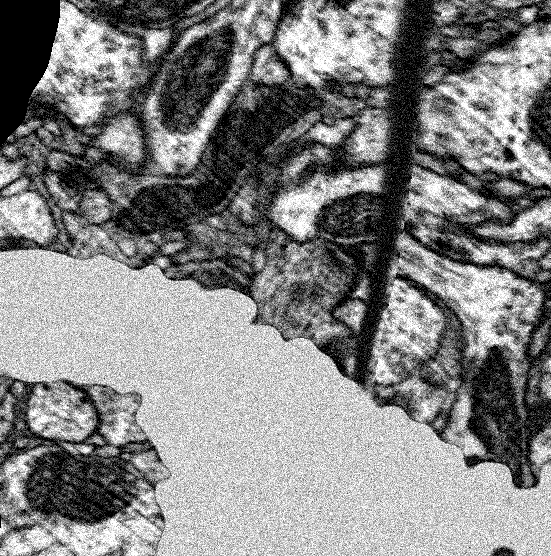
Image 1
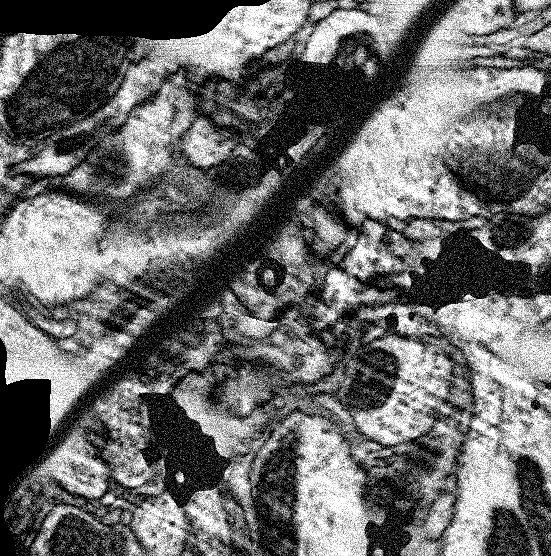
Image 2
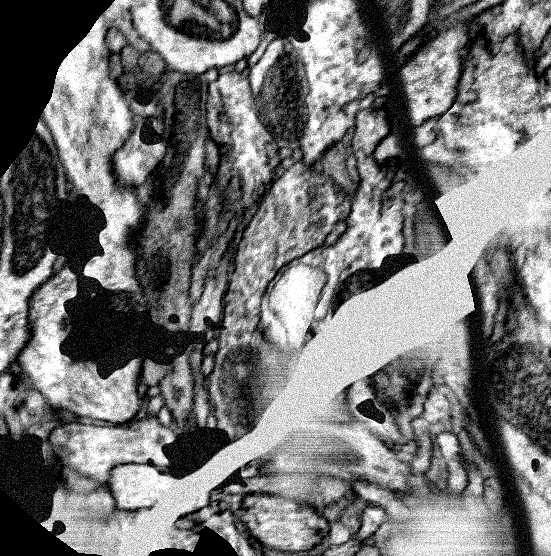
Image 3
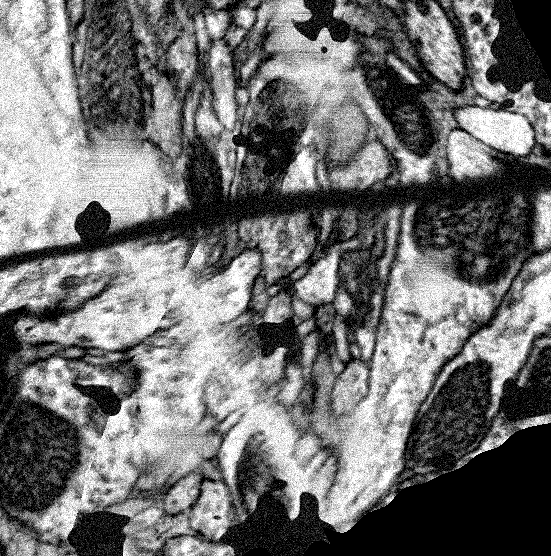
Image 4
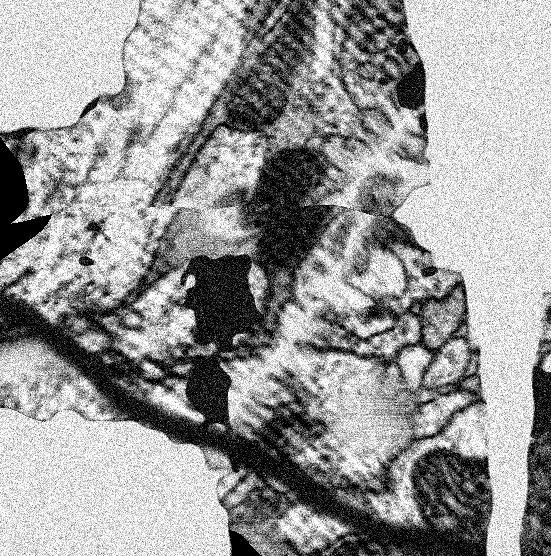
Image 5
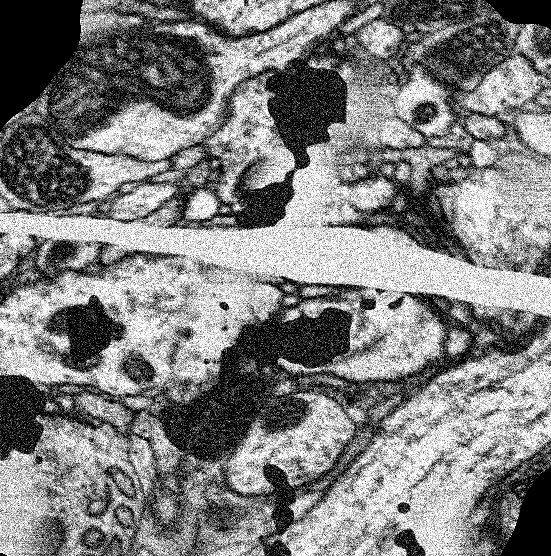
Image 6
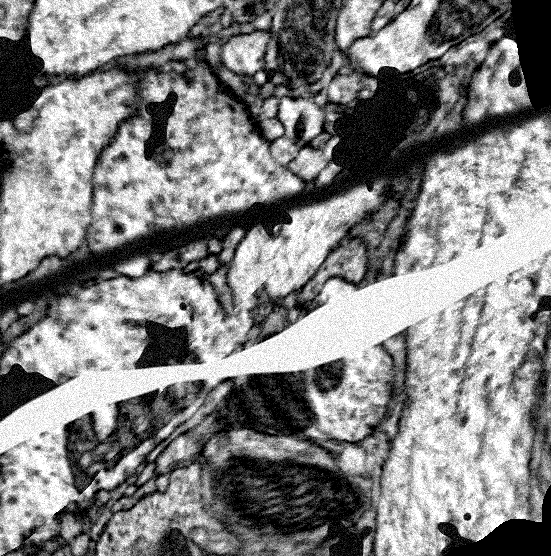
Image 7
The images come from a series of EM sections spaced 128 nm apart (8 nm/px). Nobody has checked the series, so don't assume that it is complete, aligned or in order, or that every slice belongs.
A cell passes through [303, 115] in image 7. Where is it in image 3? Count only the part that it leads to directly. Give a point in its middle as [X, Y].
[187, 53]

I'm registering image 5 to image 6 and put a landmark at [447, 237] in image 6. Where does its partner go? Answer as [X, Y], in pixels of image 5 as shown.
[126, 380]

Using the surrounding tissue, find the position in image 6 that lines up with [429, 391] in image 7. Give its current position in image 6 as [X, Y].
[375, 483]

